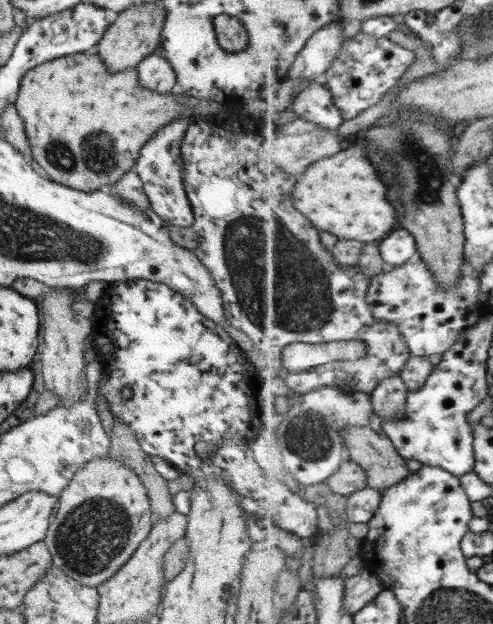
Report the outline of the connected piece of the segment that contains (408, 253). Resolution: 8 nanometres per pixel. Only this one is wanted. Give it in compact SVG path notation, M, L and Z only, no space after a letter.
M399 227L382 240L380 252L388 268L401 266L418 256L419 247L416 236L408 229Z

